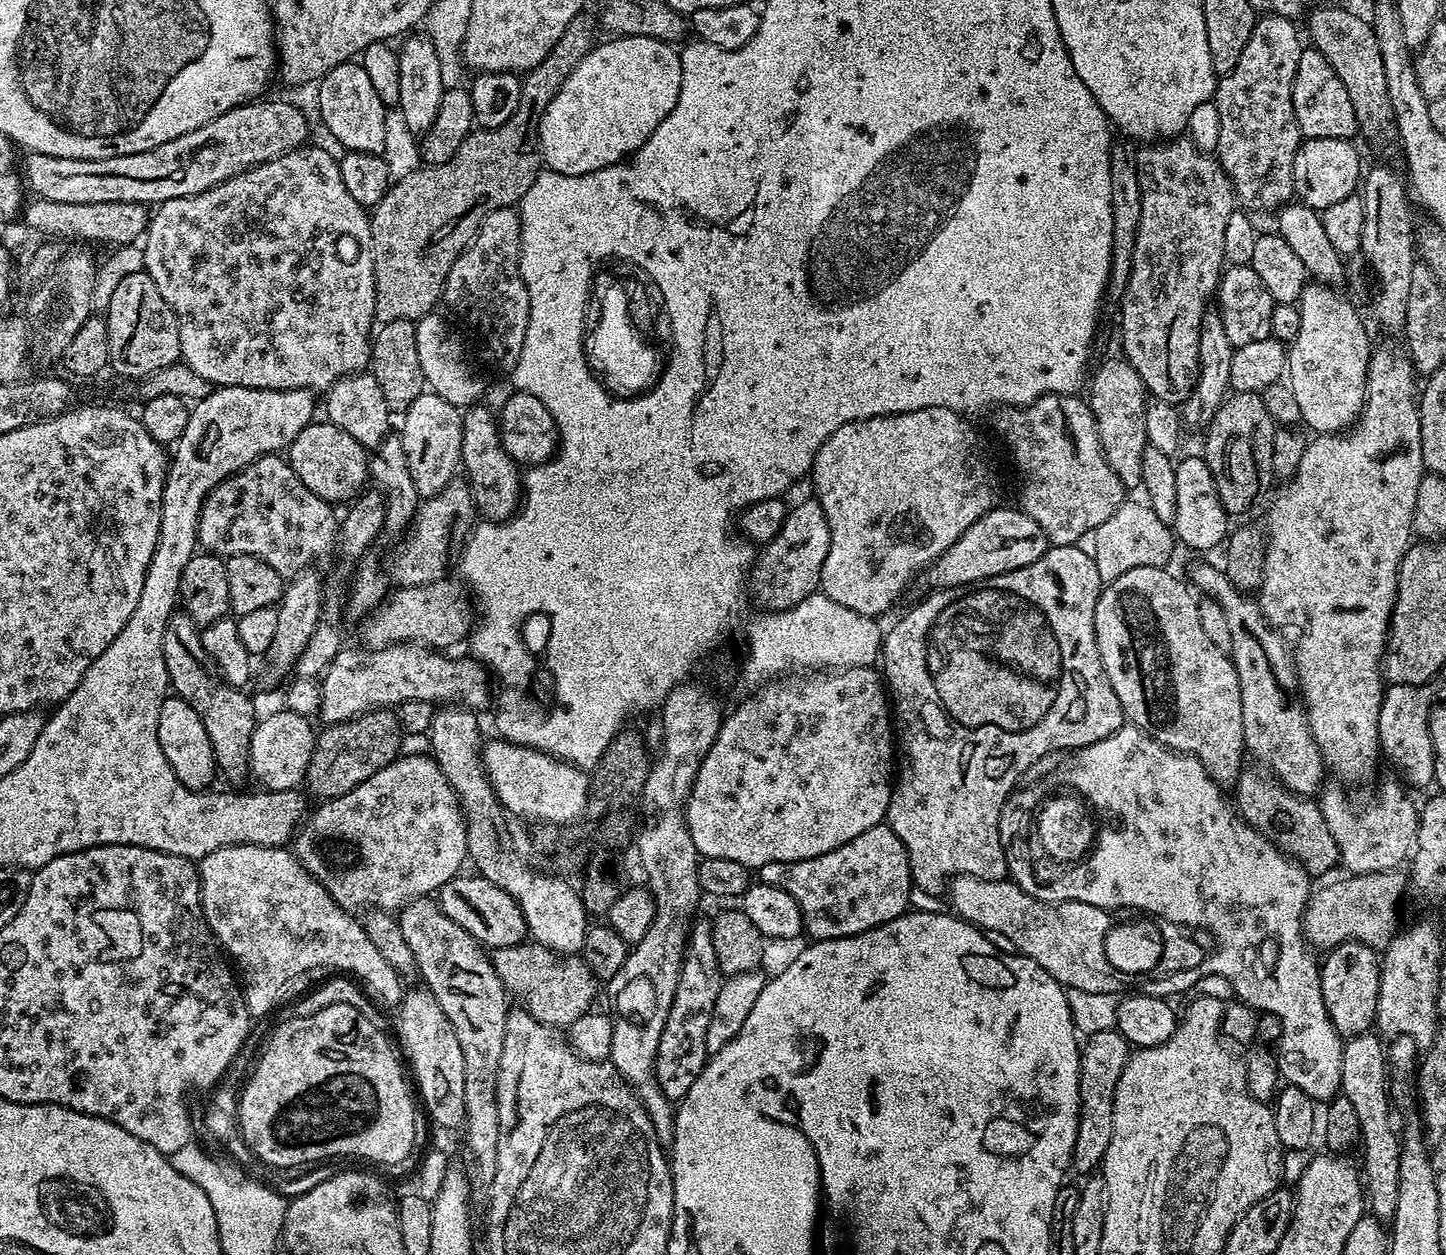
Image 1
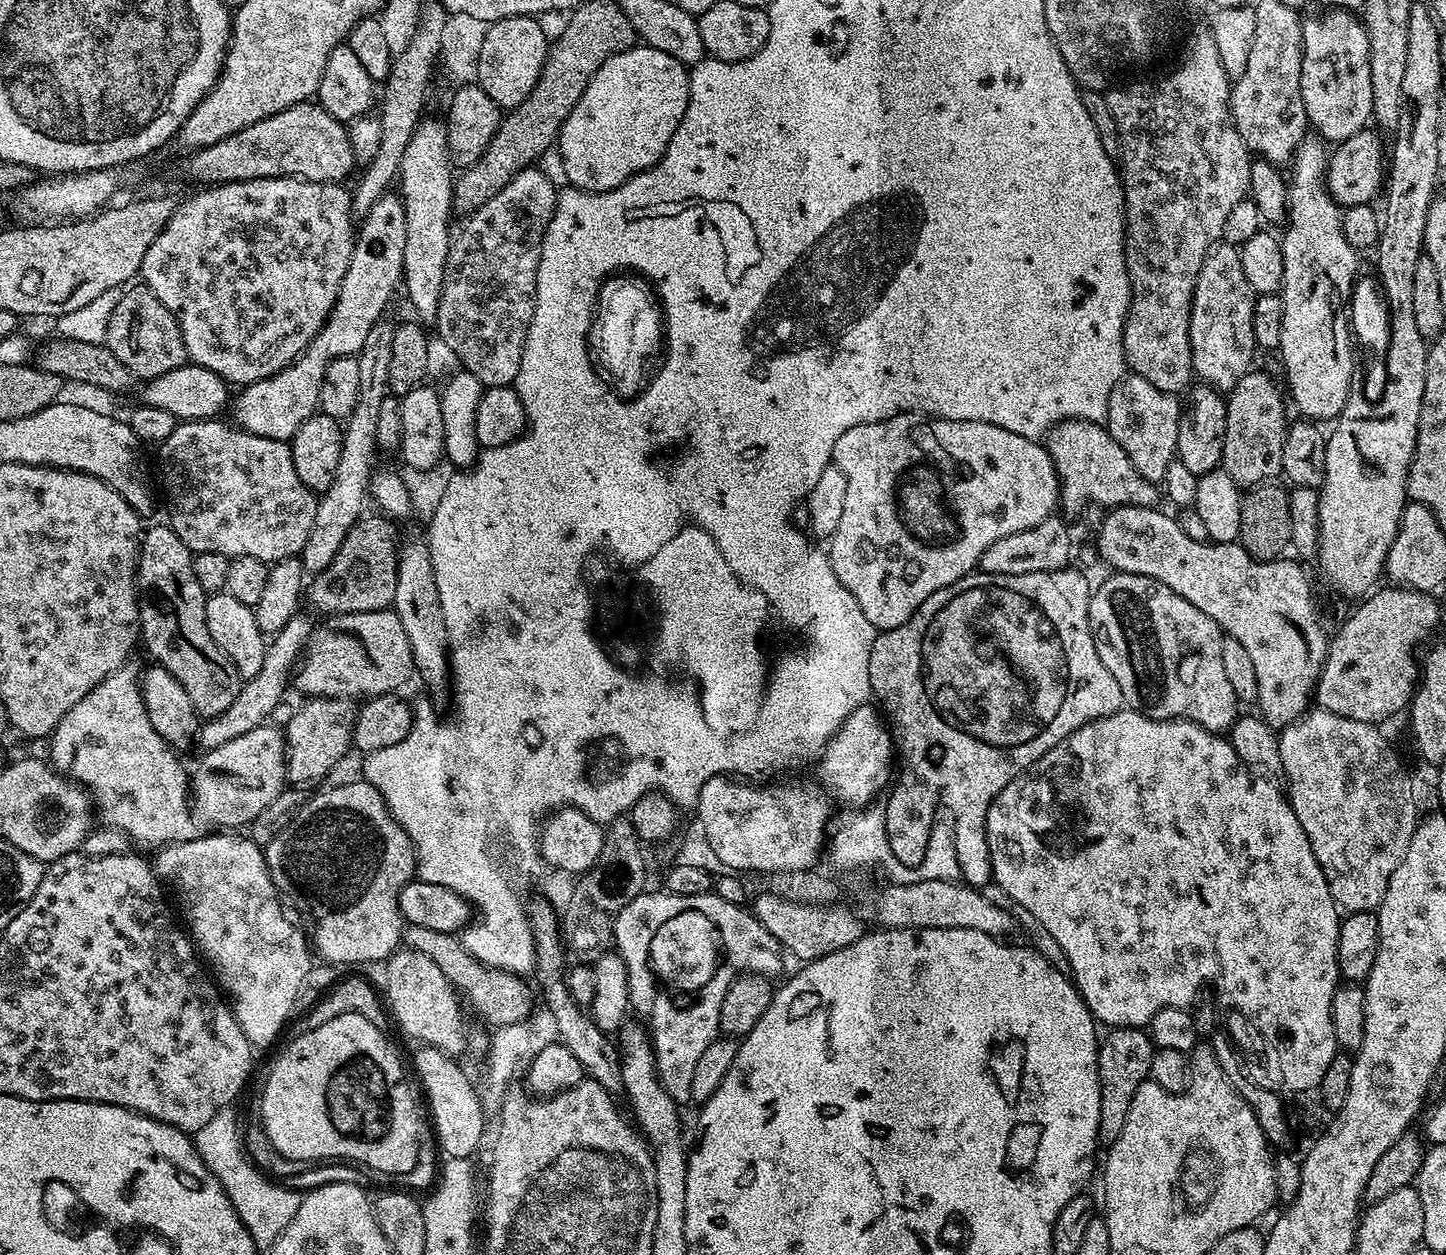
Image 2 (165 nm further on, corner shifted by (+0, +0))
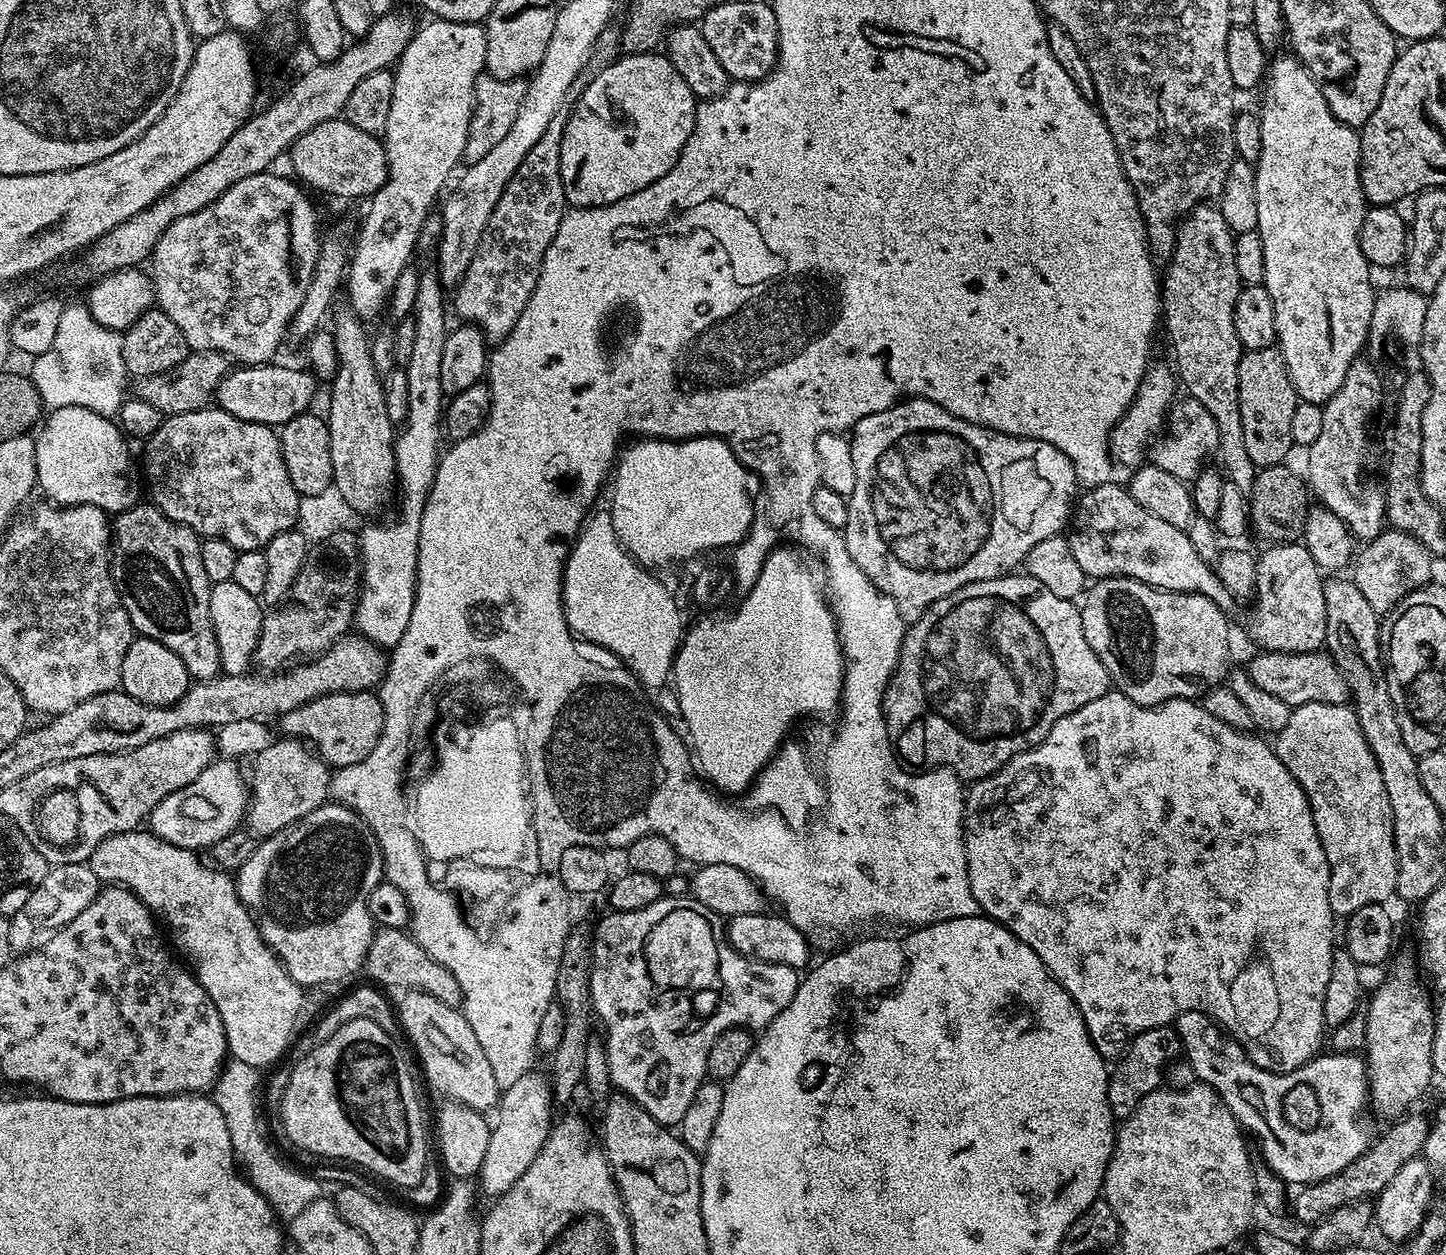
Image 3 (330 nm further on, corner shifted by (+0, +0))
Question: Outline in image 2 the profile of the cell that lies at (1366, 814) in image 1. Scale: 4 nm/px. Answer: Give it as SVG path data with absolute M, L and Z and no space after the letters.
M1316 706L1293 724L1284 725L1279 733L1278 768L1288 779L1288 801L1298 822L1302 822L1302 830L1306 830L1306 838L1310 838L1310 850L1314 850L1322 874L1326 874L1330 894L1345 913L1379 909L1386 886L1390 886L1390 874L1394 874L1402 858L1406 858L1406 846L1410 846L1410 838L1418 823L1412 780L1399 754L1388 745L1387 738L1380 731L1377 725L1342 718Z

